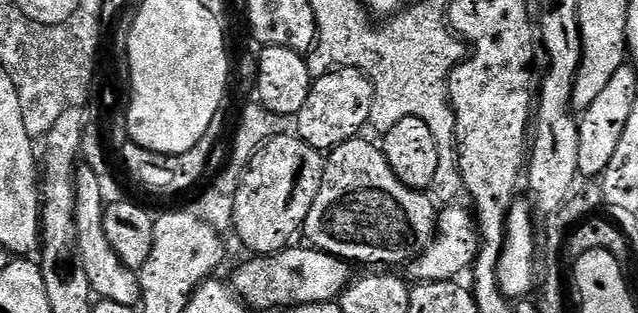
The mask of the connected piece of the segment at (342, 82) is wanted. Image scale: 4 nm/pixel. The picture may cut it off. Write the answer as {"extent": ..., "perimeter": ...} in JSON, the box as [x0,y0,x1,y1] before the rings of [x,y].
{"extent":[295,68,375,152],"perimeter":[[[341,68],[331,70],[325,76],[312,81],[307,101],[295,117],[296,135],[309,143],[311,147],[330,152],[340,146],[341,143],[348,142],[351,138],[356,138],[362,133],[361,128],[363,126],[365,128],[370,123],[374,99],[375,89],[372,82],[359,70]]]}

